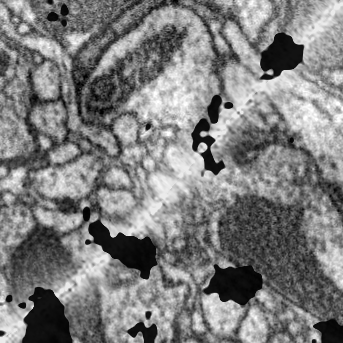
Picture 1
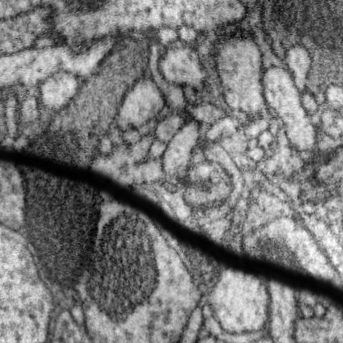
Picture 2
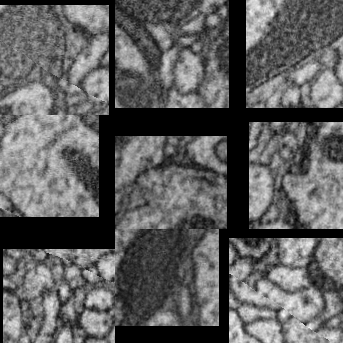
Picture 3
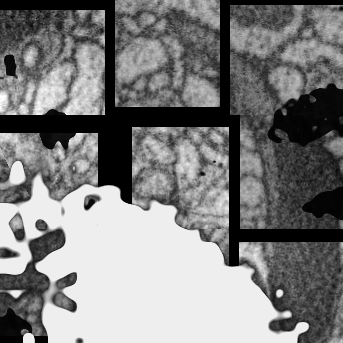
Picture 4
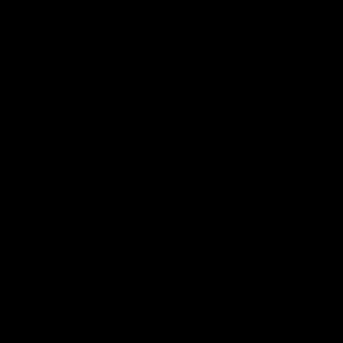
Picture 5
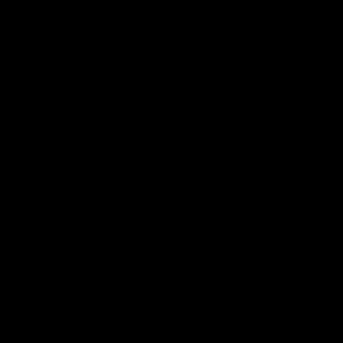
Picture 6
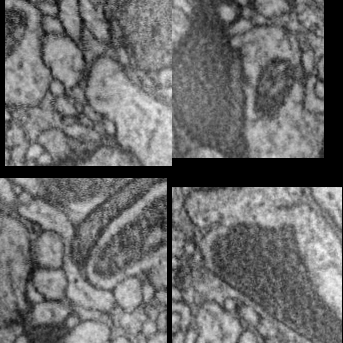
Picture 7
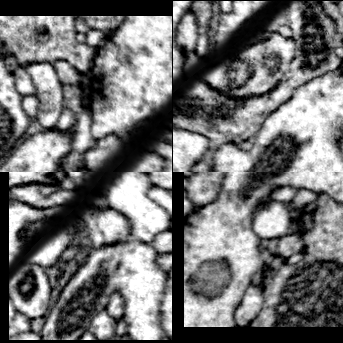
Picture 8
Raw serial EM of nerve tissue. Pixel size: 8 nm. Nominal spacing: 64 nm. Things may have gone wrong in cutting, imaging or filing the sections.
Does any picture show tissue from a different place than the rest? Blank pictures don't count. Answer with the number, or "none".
8

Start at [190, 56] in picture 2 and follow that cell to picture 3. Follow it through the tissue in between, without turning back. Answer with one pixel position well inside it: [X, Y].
[99, 88]

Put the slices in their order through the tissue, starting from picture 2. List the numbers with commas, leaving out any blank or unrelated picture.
2, 4, 7, 1, 3

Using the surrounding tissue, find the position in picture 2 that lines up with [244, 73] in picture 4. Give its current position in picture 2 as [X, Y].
[100, 71]

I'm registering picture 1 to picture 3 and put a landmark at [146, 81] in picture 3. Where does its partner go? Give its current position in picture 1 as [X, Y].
[88, 89]

